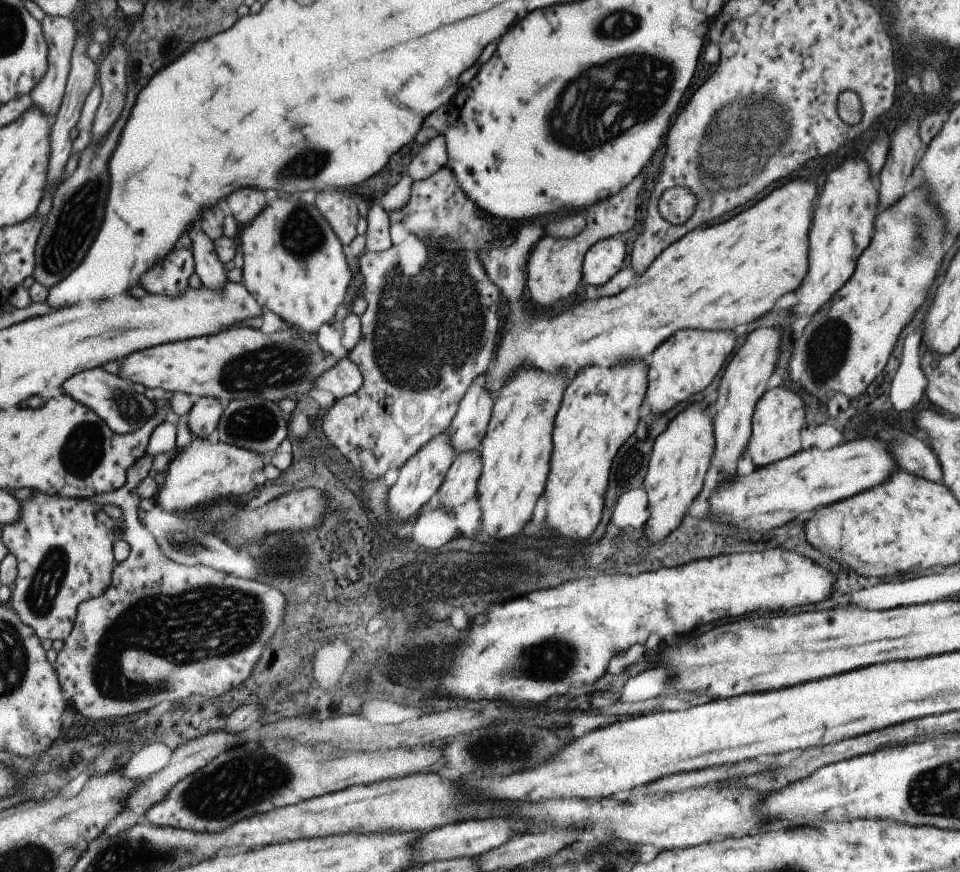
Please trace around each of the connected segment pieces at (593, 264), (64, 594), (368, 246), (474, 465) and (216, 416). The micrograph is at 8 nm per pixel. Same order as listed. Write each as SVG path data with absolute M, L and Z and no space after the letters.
M617 236L592 244L582 260L582 279L589 284L605 284L623 264L625 245Z
M28 488L32 491L30 498L21 500L21 516L18 521L11 524L4 525L4 533L2 541L8 546L11 554L16 556L18 562L18 577L14 582L14 588L11 593L10 606L17 611L17 614L21 617L21 620L25 621L30 627L36 630L36 633L40 638L49 638L49 640L62 640L66 641L69 635L72 634L72 630L76 624L76 618L79 608L83 606L85 601L96 599L105 594L105 591L109 588L111 581L113 580L113 573L115 567L118 565L116 556L114 555L115 541L123 540L124 530L121 522L113 520L105 510L103 510L102 501L109 503L108 497L97 497L93 499L82 499L79 497L69 498L63 495L50 495L47 492L41 492L41 490L35 490L35 488Z
M378 204L368 206L366 212L366 231L364 251L382 251L390 247L390 236L388 233L388 214Z
M475 451L460 452L452 460L438 488L438 502L447 511L465 504L476 494L481 459Z
M201 397L187 413L191 432L199 439L210 439L217 432L218 424L223 414L223 406L215 397Z

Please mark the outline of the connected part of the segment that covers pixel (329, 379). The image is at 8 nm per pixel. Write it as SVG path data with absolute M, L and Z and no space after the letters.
M347 357L337 359L337 364L320 374L314 382L314 388L331 392L335 399L353 394L361 385L361 371Z

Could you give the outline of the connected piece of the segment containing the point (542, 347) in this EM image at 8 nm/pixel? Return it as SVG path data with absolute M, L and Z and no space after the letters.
M789 180L787 184L775 188L765 198L745 208L743 212L731 216L725 222L709 226L705 230L693 230L679 242L671 244L657 256L655 266L651 264L641 278L635 278L629 288L613 298L585 300L571 306L555 318L529 318L519 300L511 300L511 314L507 330L497 348L495 360L481 376L484 387L491 390L493 382L503 382L515 368L523 362L539 370L579 370L585 364L613 366L625 360L643 360L651 354L663 340L667 340L675 330L703 328L703 330L733 330L739 324L751 322L761 314L769 312L775 300L787 292L793 292L807 272L807 234L811 224L811 202L817 196L817 186L813 180Z

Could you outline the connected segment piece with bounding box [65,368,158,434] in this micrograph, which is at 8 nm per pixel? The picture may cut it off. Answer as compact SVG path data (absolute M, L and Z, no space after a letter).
M97 368L97 370L87 370L87 372L73 376L73 380L65 384L65 392L85 406L92 408L113 429L113 432L125 434L136 431L148 423L155 413L158 413L156 402L149 400L144 393L135 392L132 383L125 377L107 372L105 368Z

